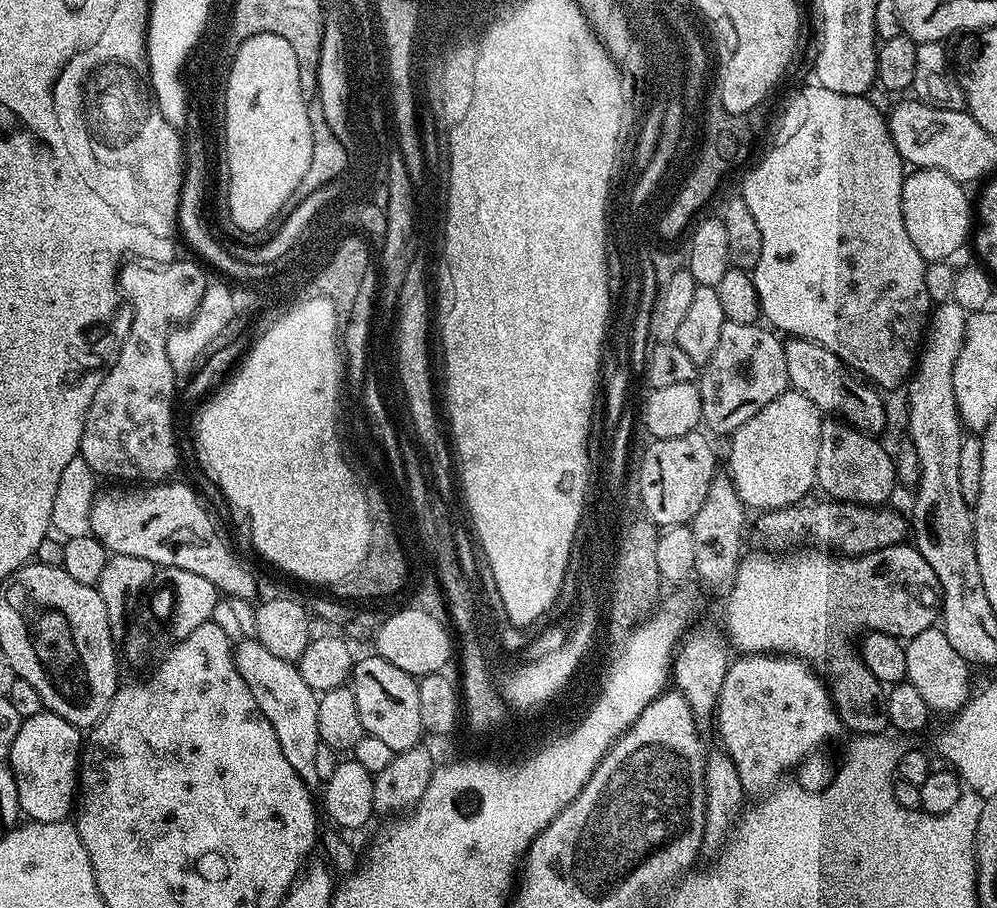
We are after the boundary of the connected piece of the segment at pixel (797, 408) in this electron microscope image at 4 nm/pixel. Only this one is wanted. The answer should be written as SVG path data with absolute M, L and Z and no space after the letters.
M789 390L778 394L774 402L766 402L750 422L742 422L738 430L732 433L728 444L728 468L727 475L734 482L734 490L738 490L738 498L744 503L745 509L759 510L760 512L771 512L773 508L788 508L792 504L799 504L801 500L809 495L808 492L816 484L816 471L818 470L818 442L822 438L822 426L824 420L806 398L806 394Z

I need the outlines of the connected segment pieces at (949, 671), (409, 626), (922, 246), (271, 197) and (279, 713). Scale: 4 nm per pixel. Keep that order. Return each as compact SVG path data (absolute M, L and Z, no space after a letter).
M936 626L922 630L922 634L913 636L906 644L907 683L922 694L926 706L933 713L949 712L955 714L968 703L968 672L970 665L950 646L950 638Z
M404 608L393 616L385 615L374 637L375 655L398 666L398 670L410 674L413 678L445 671L449 667L448 659L451 656L453 659L454 656L454 640L445 621L441 620L420 608Z
M918 168L905 175L902 186L902 218L906 226L906 234L910 234L910 242L914 242L914 250L918 250L918 254L922 254L925 262L951 261L952 255L963 246L964 239L967 236L969 239L970 229L974 224L974 208L970 200L968 204L968 196L964 192L967 192L965 185L950 178L950 174L946 174L942 170Z
M275 37L258 38L234 57L223 86L223 98L228 212L238 231L263 233L270 218L282 210L286 198L298 190L298 182L302 182L310 166L314 129L308 117L308 106L302 98L302 89L298 87L298 64L294 64L283 42L276 42Z
M245 638L235 645L232 661L236 663L238 674L242 674L242 682L246 682L246 690L254 694L258 710L262 710L270 726L274 726L274 734L278 734L278 746L282 746L286 762L294 766L298 778L302 778L305 784L319 785L321 781L316 769L316 754L321 743L318 734L318 693L306 686L299 667L293 661L270 654L270 650L254 638Z

